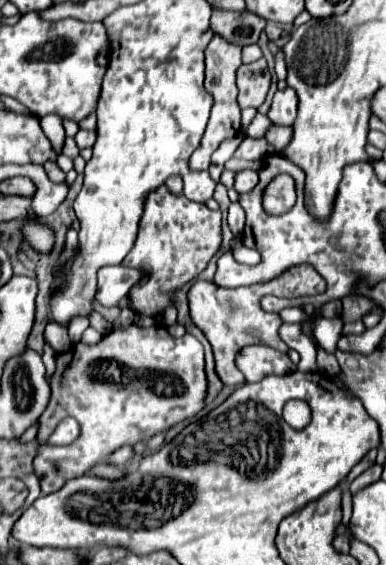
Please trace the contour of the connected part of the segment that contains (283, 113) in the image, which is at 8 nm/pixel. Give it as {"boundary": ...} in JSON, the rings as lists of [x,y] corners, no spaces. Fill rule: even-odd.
{"boundary":[[[286,86],[284,90],[276,90],[272,106],[268,110],[268,118],[274,124],[290,126],[296,120],[296,104],[298,104],[298,98],[294,94],[294,88]]]}

